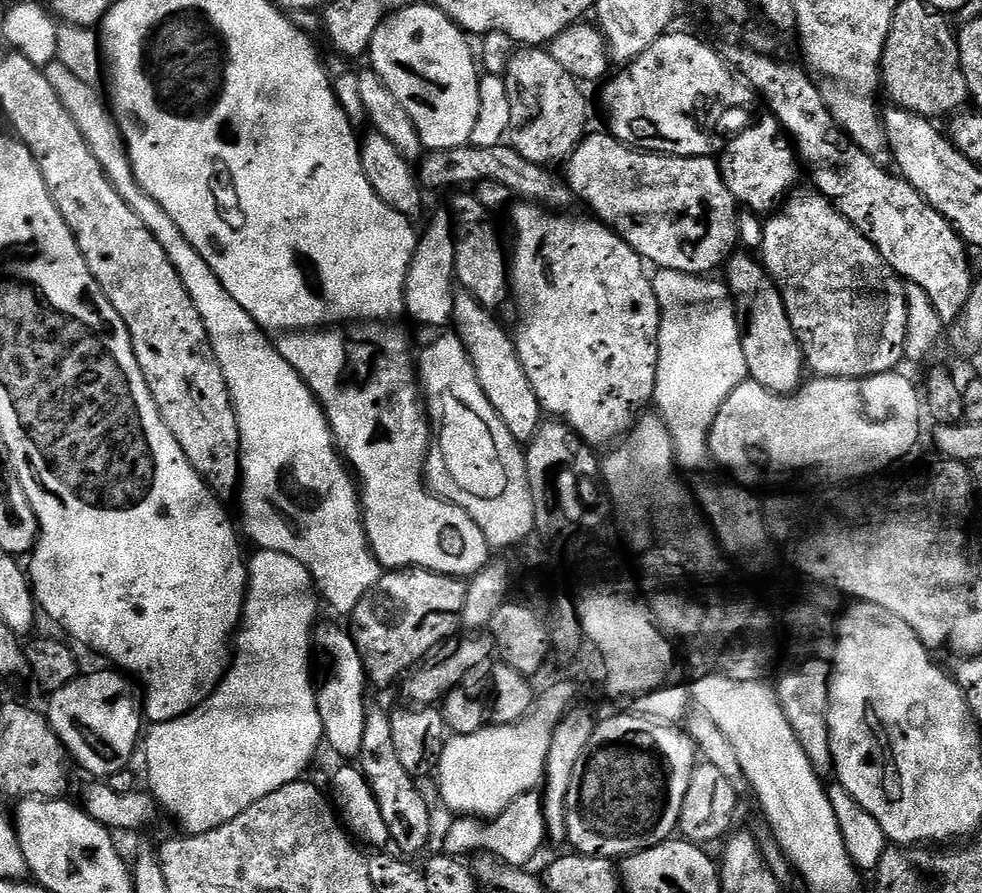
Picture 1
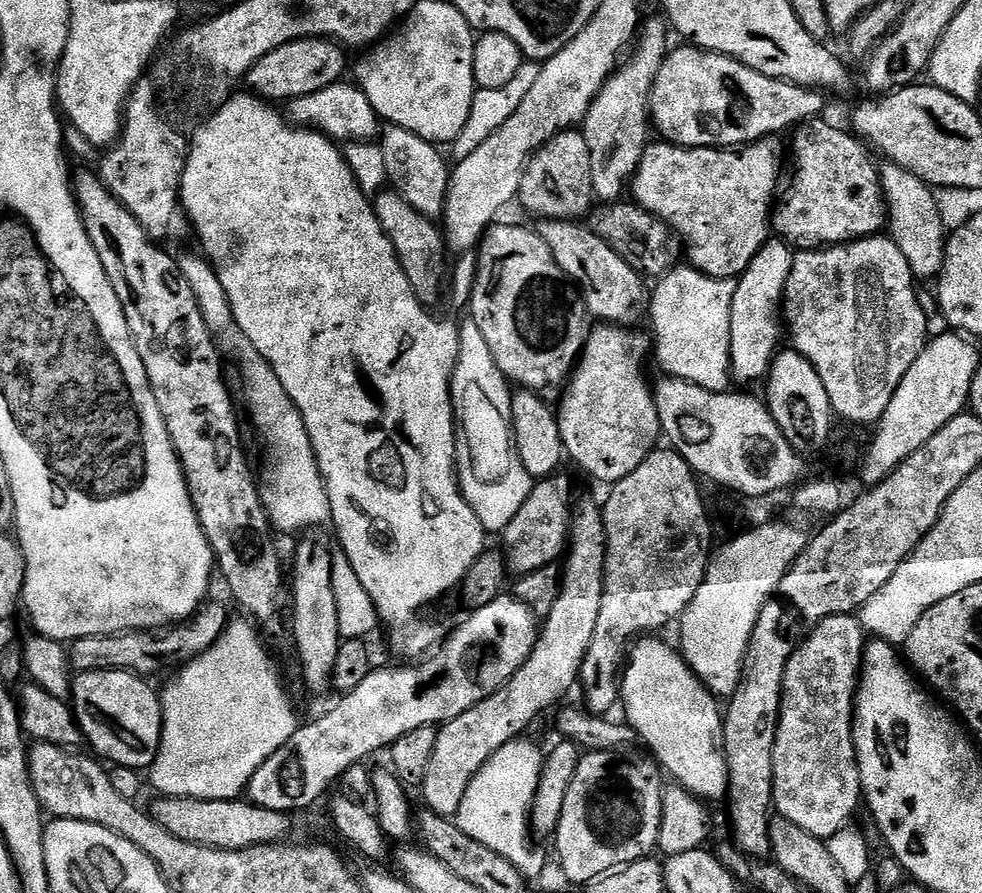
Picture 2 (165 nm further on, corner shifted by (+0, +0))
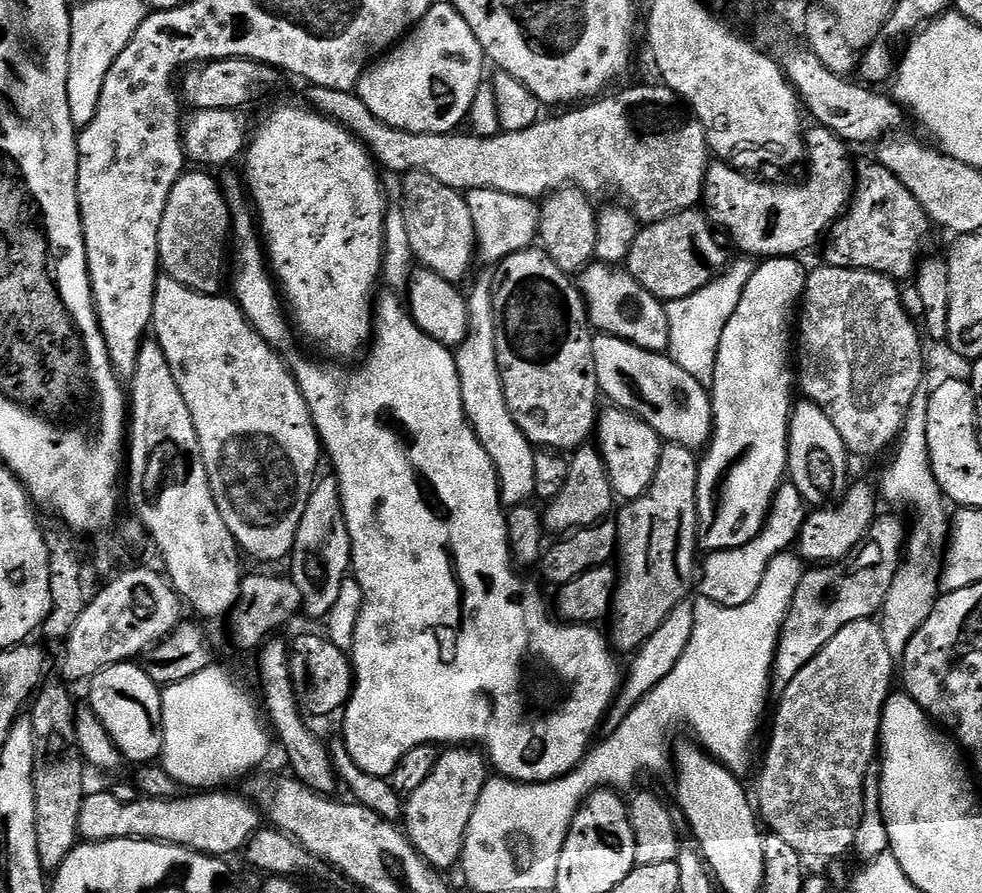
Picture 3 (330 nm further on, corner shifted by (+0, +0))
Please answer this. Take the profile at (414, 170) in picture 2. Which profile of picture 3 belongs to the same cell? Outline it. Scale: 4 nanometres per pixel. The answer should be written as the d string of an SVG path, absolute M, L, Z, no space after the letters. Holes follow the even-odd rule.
M410 172L403 177L404 202L402 209L405 214L405 232L412 247L412 255L423 267L429 268L434 274L446 278L451 284L459 285L460 280L468 276L474 257L477 255L474 220L470 216L465 197L455 192L450 186L442 186L438 178L430 178L425 172Z

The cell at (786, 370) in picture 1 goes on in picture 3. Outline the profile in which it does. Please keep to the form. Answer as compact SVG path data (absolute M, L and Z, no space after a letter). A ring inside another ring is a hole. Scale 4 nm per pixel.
M804 398L793 407L792 415L788 418L788 470L787 475L790 482L798 488L801 496L808 506L828 506L833 502L839 501L843 497L849 483L848 477L848 459L850 453L848 448L842 442L842 434L838 434L838 429L830 418L817 404Z

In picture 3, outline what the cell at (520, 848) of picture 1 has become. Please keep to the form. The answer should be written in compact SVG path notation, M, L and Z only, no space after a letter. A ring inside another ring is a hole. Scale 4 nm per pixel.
M688 597L678 605L674 606L670 614L666 616L666 621L662 622L658 630L647 639L640 649L637 649L630 670L626 672L621 683L621 688L616 695L616 700L611 710L605 716L602 730L605 735L613 733L625 721L634 708L658 684L666 678L670 671L674 670L678 659L685 653L686 646L689 645L690 636L694 630L694 608L695 601Z

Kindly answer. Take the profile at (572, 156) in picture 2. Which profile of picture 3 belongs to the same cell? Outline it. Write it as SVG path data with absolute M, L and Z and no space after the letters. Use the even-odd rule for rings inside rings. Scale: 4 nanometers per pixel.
M566 187L551 193L539 205L540 228L538 240L544 251L554 258L558 270L569 274L579 274L593 263L596 254L597 209L592 209L593 201L579 188Z

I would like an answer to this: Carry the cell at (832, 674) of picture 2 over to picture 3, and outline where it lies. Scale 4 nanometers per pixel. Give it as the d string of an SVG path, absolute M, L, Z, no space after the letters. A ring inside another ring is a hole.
M875 619L859 620L850 622L850 626L842 626L826 646L802 670L798 670L798 675L794 677L794 682L786 686L784 692L779 693L780 705L776 708L776 717L772 720L772 737L768 740L768 753L764 756L764 765L760 768L760 781L754 788L754 800L758 805L758 816L765 825L769 824L771 835L784 839L784 841L794 846L801 856L811 858L811 856L828 856L827 858L844 858L852 852L854 834L858 834L858 826L862 822L862 806L864 805L864 784L874 768L874 761L878 756L880 747L880 723L884 713L884 704L888 701L892 684L892 664L894 657L890 650L886 650L886 638L882 634L879 623Z

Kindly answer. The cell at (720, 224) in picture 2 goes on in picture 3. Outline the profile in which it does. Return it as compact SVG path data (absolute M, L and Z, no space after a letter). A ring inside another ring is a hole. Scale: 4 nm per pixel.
M812 126L807 129L804 146L808 181L801 188L796 184L767 184L764 180L756 180L760 178L755 175L731 168L729 164L709 163L704 179L703 211L717 229L725 228L732 235L733 242L744 251L741 253L745 257L799 257L799 252L814 247L816 243L819 245L825 239L826 233L851 204L854 195L854 163L852 164L851 158L848 157L850 148L846 141L841 136L836 136L829 128Z

